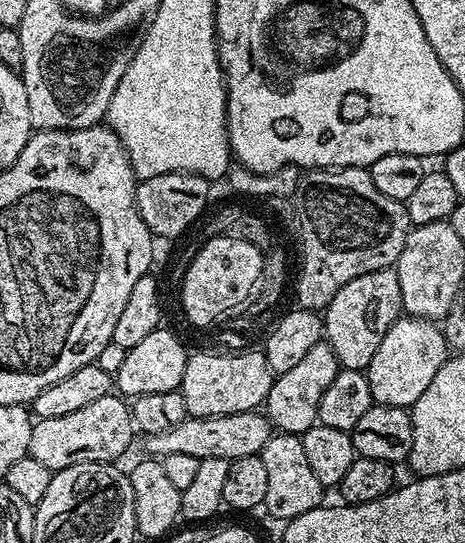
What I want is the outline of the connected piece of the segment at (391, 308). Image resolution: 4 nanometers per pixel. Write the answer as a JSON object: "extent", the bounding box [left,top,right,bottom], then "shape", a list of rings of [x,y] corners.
{"extent":[322,269,401,372],"shape":[[[392,269],[354,277],[354,281],[346,281],[346,285],[334,293],[330,305],[322,312],[322,335],[332,346],[334,357],[343,370],[367,372],[374,353],[378,353],[378,345],[382,345],[382,337],[386,337],[386,329],[401,318],[401,301],[398,277]]]}

